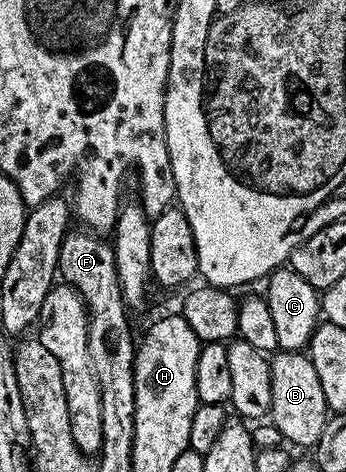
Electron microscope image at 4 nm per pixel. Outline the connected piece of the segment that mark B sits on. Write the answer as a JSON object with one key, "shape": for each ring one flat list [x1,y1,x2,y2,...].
{"shape":[[279,351,270,358,270,362,273,379,270,420,277,427,277,431,281,431,284,442,292,441,295,445,314,447,325,431,329,420,329,410,311,358,303,351,297,353]]}

